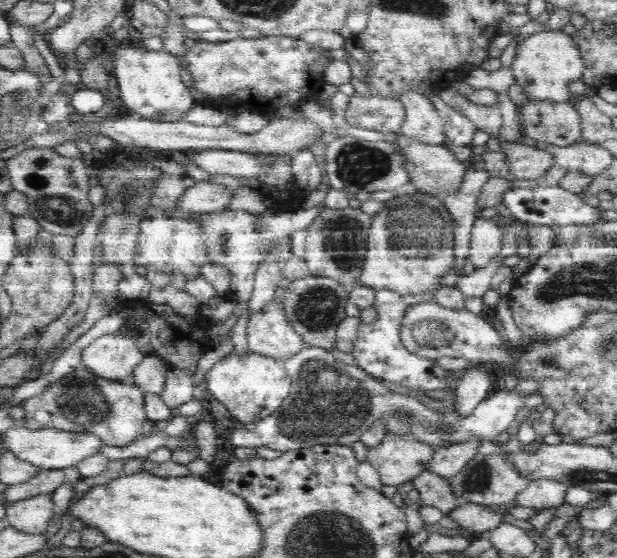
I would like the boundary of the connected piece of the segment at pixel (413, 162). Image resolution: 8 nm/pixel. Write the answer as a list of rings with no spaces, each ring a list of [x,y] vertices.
[[[399,133],[398,139],[389,135],[387,139],[396,143],[396,147],[404,153],[404,167],[410,175],[410,189],[420,192],[427,192],[434,196],[440,197],[444,193],[451,193],[459,189],[462,184],[463,174],[468,168],[467,162],[462,162],[456,158],[456,155],[446,147],[446,145],[428,145],[418,142],[409,136]]]

